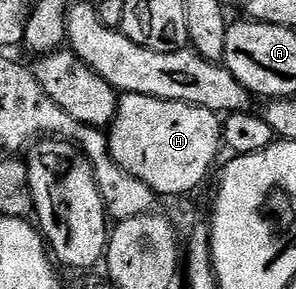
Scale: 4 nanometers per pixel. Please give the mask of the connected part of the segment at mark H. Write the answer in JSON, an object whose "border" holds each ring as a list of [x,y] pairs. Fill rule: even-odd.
{"border":[[[123,93],[107,129],[108,149],[138,182],[146,182],[157,197],[187,197],[208,176],[216,155],[222,152],[222,120],[196,104],[150,98],[146,94]]]}

